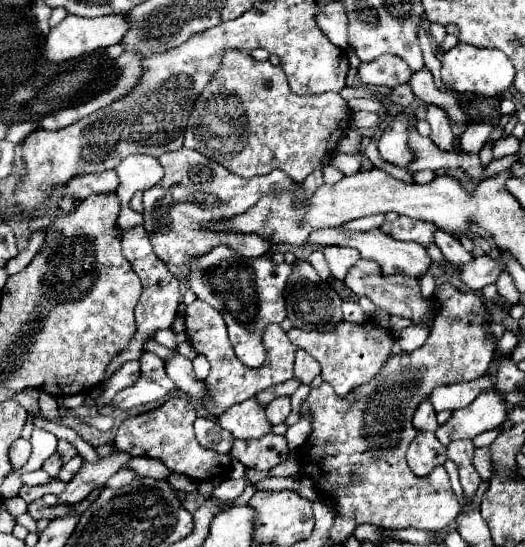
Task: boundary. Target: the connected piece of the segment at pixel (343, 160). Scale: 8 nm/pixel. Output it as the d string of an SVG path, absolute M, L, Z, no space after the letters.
M337 153L333 159L333 165L339 167L345 175L355 175L359 171L361 165L361 155L345 155L345 153Z

